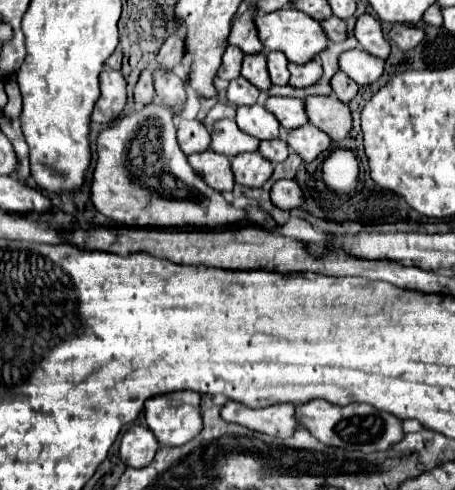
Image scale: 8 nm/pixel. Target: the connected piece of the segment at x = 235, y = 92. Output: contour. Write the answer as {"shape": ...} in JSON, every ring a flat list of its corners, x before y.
{"shape":[[237,77,229,83,227,87,227,99,231,105,241,107,241,105,255,105,259,97,259,89,255,89,251,83,247,83,247,79]]}

